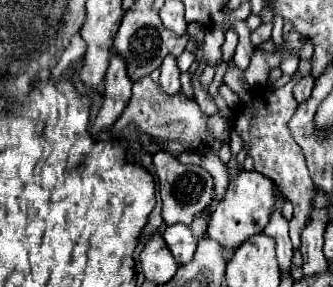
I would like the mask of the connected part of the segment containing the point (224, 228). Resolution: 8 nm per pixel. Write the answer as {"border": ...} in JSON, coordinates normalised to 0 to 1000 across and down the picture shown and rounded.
{"border":[[[757,592],[757,599],[721,599],[691,627],[691,648],[679,662],[673,697],[655,711],[655,725],[631,753],[631,794],[619,801],[619,822],[649,836],[679,878],[715,864],[745,822],[763,808],[787,808],[811,767],[811,739],[823,739],[823,697],[829,648],[811,620],[793,606]]]}

